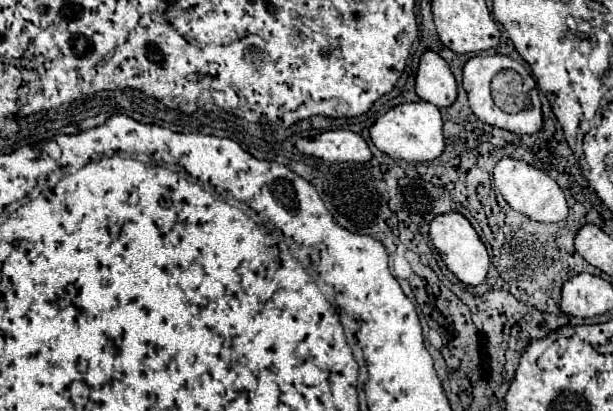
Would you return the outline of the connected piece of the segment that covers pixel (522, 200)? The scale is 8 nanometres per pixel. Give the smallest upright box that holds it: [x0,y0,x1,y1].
[493,158,569,222]

